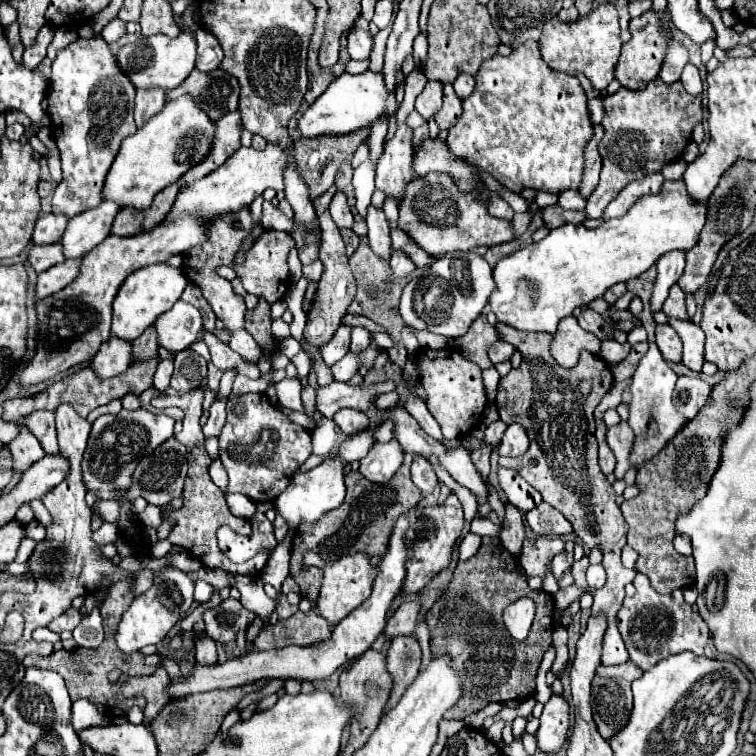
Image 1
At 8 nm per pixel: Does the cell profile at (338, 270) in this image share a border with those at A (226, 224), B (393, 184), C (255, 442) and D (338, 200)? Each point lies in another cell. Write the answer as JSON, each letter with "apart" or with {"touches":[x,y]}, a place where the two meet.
{"A":"apart","B":"apart","C":"apart","D":{"touches":[330,213]}}

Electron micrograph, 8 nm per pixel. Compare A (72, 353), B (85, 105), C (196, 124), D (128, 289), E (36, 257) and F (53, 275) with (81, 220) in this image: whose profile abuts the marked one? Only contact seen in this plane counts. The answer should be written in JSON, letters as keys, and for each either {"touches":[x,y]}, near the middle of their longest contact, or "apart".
{"A":{"touches":[94,245]},"B":{"touches":[85,210]},"C":{"touches":[114,202]},"D":"apart","E":{"touches":[62,250]},"F":{"touches":[72,258]}}

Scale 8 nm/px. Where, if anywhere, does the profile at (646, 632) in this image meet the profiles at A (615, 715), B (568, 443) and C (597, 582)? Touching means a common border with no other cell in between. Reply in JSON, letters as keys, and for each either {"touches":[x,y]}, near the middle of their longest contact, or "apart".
{"A":{"touches":[635,664]},"B":{"touches":[619,630]},"C":"apart"}

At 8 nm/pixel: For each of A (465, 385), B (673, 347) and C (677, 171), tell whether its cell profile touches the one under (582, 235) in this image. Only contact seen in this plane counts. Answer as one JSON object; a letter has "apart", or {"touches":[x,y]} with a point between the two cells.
{"A":"apart","B":"apart","C":{"touches":[673,179]}}

